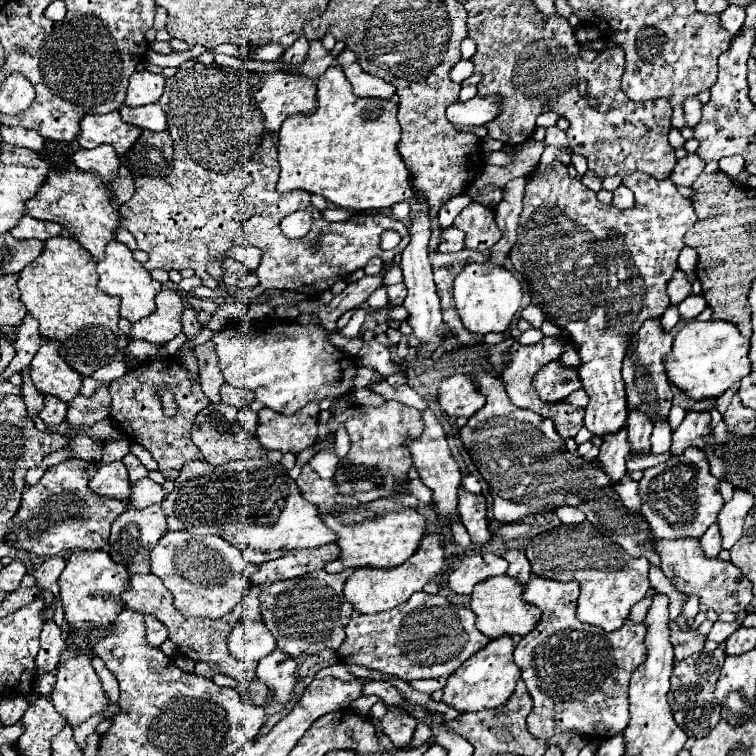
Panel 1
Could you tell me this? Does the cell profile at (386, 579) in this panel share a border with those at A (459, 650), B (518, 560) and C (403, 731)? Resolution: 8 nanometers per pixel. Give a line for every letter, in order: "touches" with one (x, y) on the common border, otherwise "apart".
A: touches (391, 609)
B: apart
C: apart

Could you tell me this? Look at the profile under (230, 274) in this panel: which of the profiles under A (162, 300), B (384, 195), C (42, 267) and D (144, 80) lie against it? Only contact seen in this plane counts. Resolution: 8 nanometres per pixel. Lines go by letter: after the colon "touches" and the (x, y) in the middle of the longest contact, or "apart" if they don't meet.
A: apart
B: touches (278, 141)
C: apart
D: touches (162, 91)

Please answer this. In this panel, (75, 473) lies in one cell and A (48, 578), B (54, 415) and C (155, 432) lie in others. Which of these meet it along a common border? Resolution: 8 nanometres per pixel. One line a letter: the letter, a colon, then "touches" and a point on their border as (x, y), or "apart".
A: touches (54, 556)
B: apart
C: apart

